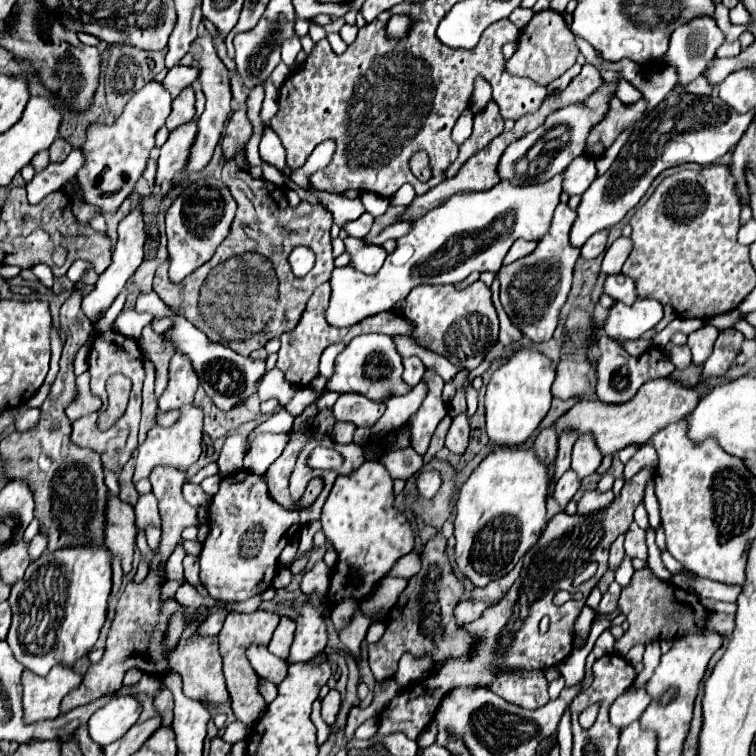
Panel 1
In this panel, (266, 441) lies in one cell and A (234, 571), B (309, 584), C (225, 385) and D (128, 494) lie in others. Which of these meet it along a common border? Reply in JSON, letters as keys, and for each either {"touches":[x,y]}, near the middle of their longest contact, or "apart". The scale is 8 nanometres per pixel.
{"A":{"touches":[253,472]},"B":"apart","C":"apart","D":"apart"}

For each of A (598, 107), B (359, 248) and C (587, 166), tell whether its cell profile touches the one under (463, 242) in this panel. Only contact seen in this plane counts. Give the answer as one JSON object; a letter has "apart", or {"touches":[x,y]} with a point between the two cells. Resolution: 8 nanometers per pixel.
{"A":{"touches":[530,184]},"B":{"touches":[370,274]},"C":{"touches":[562,181]}}

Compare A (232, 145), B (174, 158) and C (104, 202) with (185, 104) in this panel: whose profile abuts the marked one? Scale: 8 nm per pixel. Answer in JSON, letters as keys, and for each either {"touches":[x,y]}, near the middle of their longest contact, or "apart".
{"A":"apart","B":{"touches":[182,124]},"C":{"touches":[169,112]}}

